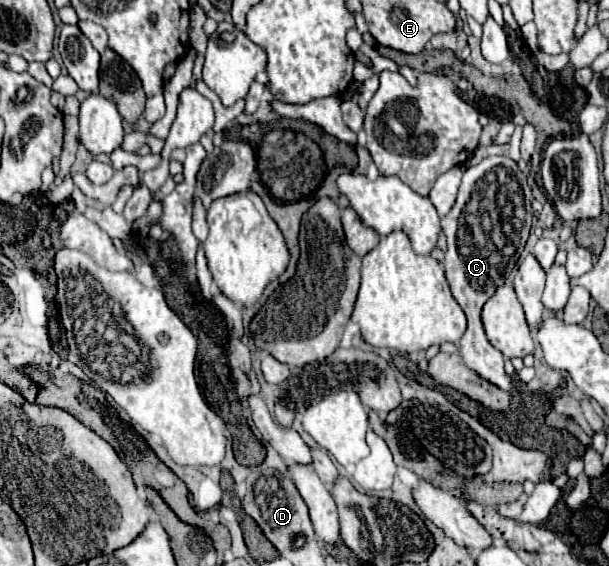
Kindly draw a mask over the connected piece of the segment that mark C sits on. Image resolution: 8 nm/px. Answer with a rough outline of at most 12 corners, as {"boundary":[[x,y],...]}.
{"boundary":[[518,164],[464,172],[442,218],[460,356],[506,392],[480,314],[524,250],[534,196]]}

